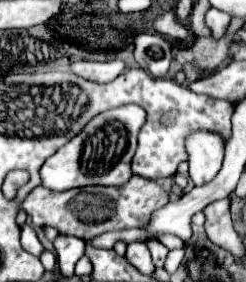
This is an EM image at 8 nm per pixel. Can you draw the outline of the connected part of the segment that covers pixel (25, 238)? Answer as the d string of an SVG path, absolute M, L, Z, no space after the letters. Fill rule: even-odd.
M31 224L21 226L21 246L23 246L25 252L29 252L33 256L39 256L43 252L43 246L41 246L41 242L37 238L37 232L33 230Z

